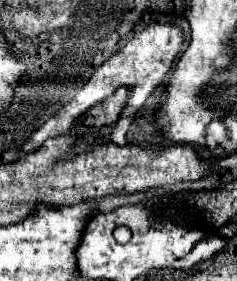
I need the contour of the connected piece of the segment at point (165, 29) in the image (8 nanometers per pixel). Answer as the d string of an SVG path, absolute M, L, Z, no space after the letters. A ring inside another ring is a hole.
M154 22L154 24L148 24L148 28L144 28L142 32L138 32L122 50L118 50L110 60L106 60L94 74L92 78L82 86L80 94L74 98L72 104L64 106L60 112L56 112L34 136L32 140L24 146L22 152L34 152L40 148L40 144L48 138L54 138L54 136L60 136L60 134L66 134L76 118L80 118L88 108L92 108L94 104L102 102L104 98L108 98L110 94L114 94L118 88L126 88L128 90L128 104L126 104L126 110L122 112L120 120L114 124L114 132L110 134L110 140L116 142L116 144L126 144L126 132L128 132L128 126L132 122L132 116L144 106L146 98L164 82L164 78L170 74L180 50L182 50L182 44L184 44L184 34L182 34L182 28L178 24L168 24L168 22Z

